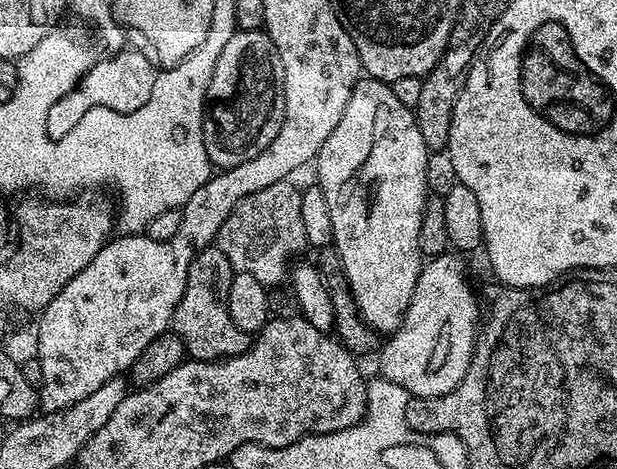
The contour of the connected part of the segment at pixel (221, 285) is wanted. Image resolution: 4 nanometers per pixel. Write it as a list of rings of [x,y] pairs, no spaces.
[[[215,245],[198,252],[190,265],[186,289],[182,293],[182,301],[178,301],[174,309],[170,327],[184,342],[184,350],[193,360],[219,361],[241,355],[249,349],[249,332],[238,329],[238,325],[230,321],[228,312],[228,294],[233,274],[230,261],[226,261],[226,253],[222,253],[222,249]]]

